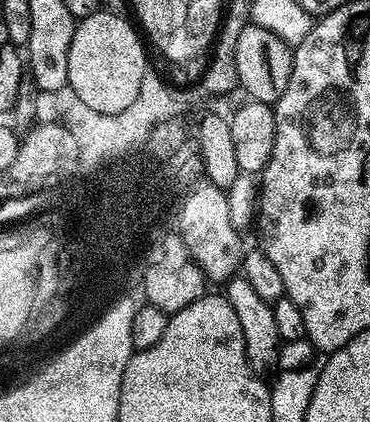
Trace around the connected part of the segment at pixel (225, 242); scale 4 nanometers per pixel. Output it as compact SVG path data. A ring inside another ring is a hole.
M200 180L190 190L191 187L182 195L179 203L177 233L185 248L189 248L195 263L202 268L204 276L212 283L226 283L240 273L245 253L245 245L239 239L242 238L240 231L235 230L229 218L227 190L206 180Z

